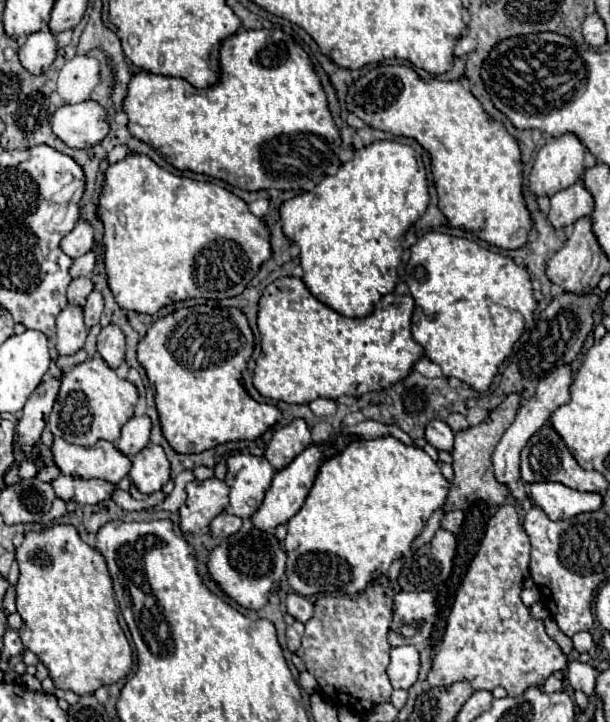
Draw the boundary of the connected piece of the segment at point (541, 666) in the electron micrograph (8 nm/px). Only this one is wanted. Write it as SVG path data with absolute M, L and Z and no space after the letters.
M504 505L490 517L480 551L456 591L444 639L428 673L430 687L448 687L466 679L474 691L490 691L500 685L510 697L518 697L528 687L542 685L554 671L566 669L566 655L546 635L542 621L534 619L520 601L528 561L528 535L518 521L516 509Z

